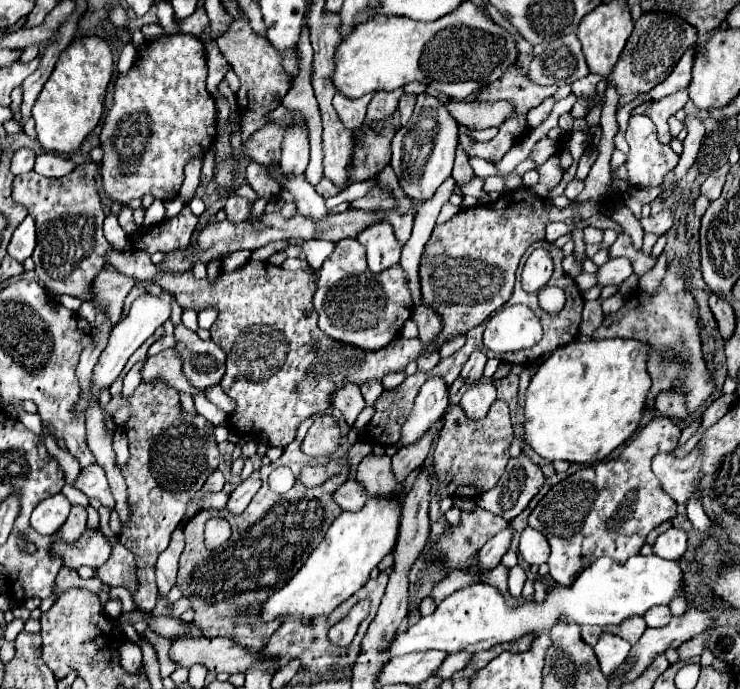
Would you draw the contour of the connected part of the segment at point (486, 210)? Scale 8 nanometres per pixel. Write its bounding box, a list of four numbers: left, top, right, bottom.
[420,189,598,345]

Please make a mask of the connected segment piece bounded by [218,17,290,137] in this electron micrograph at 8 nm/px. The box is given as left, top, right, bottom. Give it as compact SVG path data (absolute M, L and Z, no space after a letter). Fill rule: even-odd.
M236 19L230 31L218 39L218 49L240 77L238 107L242 109L242 137L250 137L256 129L266 125L268 113L280 105L280 99L288 93L290 81L280 65L280 53L268 45L268 39L254 35L248 19Z

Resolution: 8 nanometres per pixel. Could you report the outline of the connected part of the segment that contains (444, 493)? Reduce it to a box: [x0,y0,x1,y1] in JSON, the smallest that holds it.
[434,401,514,499]

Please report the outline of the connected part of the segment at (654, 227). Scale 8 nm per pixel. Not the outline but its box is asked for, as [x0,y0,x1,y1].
[640,209,674,235]

